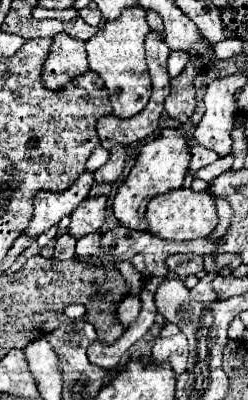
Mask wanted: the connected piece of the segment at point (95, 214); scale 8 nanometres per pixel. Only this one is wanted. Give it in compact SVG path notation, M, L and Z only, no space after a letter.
M97 196L93 200L83 200L71 212L69 234L73 238L83 238L87 234L99 232L103 222L105 222L105 208L107 208L107 198L105 196Z

